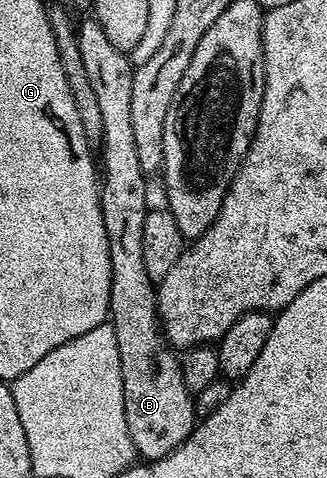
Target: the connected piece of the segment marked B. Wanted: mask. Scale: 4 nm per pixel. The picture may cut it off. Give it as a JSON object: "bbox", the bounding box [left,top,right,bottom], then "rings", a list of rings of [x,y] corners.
{"bbox":[77,20,197,462],"rings":[[[88,20],[88,22],[82,23],[80,21],[77,33],[81,48],[81,61],[85,64],[85,73],[89,75],[89,84],[93,84],[97,105],[101,107],[101,124],[103,125],[101,157],[103,157],[103,162],[101,158],[99,203],[105,220],[105,232],[109,240],[109,264],[111,265],[109,321],[117,332],[117,352],[121,352],[121,380],[125,392],[125,424],[129,424],[129,436],[135,445],[136,455],[148,462],[156,462],[172,454],[191,435],[197,425],[197,415],[195,399],[189,392],[189,388],[185,388],[185,376],[181,376],[179,358],[176,351],[164,338],[163,327],[159,325],[159,309],[155,300],[156,283],[151,281],[149,272],[145,272],[143,225],[149,209],[149,203],[147,203],[149,178],[144,174],[141,163],[137,161],[137,147],[133,141],[131,98],[135,72],[132,59],[111,43],[99,22]]]}

